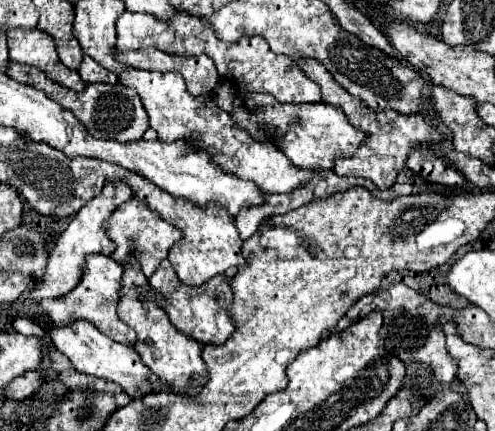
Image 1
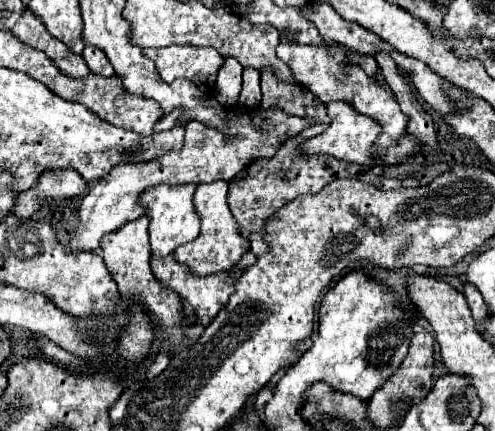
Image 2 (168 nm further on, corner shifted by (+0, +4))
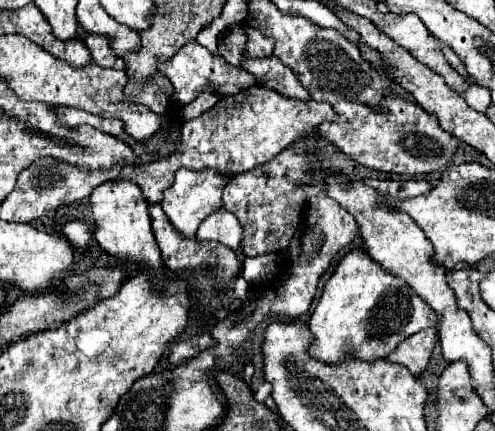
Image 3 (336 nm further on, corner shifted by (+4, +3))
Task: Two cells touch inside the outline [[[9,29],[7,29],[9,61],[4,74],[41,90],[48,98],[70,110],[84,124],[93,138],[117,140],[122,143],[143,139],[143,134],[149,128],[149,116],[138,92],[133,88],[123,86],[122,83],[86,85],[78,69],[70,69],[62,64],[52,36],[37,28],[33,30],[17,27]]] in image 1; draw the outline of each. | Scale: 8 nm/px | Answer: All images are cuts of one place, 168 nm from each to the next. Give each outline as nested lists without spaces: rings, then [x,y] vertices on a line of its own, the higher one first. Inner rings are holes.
[[[37,28],[9,29],[9,60],[40,68],[47,78],[72,90],[82,92],[86,88],[86,82],[80,77],[78,69],[67,68],[60,61],[52,36]]]
[[[13,60],[8,61],[4,74],[18,80],[18,82],[29,84],[29,86],[41,90],[48,98],[70,110],[84,124],[87,132],[93,138],[117,140],[117,142],[122,143],[135,142],[135,140],[143,139],[143,134],[149,128],[149,116],[144,105],[142,105],[140,95],[133,88],[123,86],[122,83],[114,85],[106,83],[88,84],[80,92],[50,80],[40,68],[13,62]]]

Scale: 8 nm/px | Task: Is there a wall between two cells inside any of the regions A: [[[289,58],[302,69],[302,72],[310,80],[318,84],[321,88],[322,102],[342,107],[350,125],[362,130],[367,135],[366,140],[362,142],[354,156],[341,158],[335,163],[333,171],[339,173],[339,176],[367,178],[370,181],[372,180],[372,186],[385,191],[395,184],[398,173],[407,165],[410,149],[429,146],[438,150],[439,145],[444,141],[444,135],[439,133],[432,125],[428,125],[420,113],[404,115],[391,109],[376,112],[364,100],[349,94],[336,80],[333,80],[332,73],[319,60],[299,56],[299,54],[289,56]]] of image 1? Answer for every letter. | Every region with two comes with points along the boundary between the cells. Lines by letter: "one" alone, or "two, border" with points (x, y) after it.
A: one

